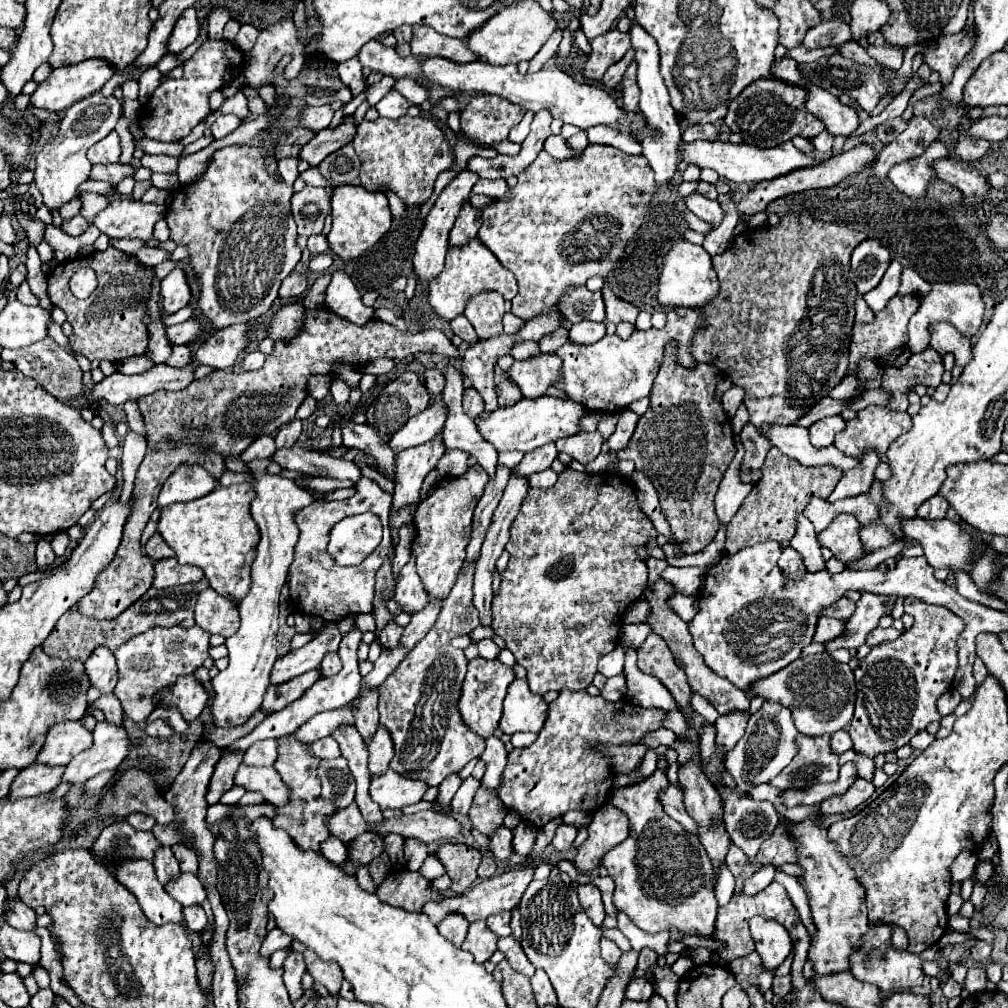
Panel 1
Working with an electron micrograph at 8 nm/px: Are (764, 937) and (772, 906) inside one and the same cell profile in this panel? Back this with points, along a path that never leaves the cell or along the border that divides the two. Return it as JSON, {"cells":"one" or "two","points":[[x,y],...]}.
{"cells":"two","points":[[756,951],[755,941],[750,933],[749,922],[752,917],[763,917],[779,921],[779,924],[782,924],[789,931],[794,944],[793,953]]}

